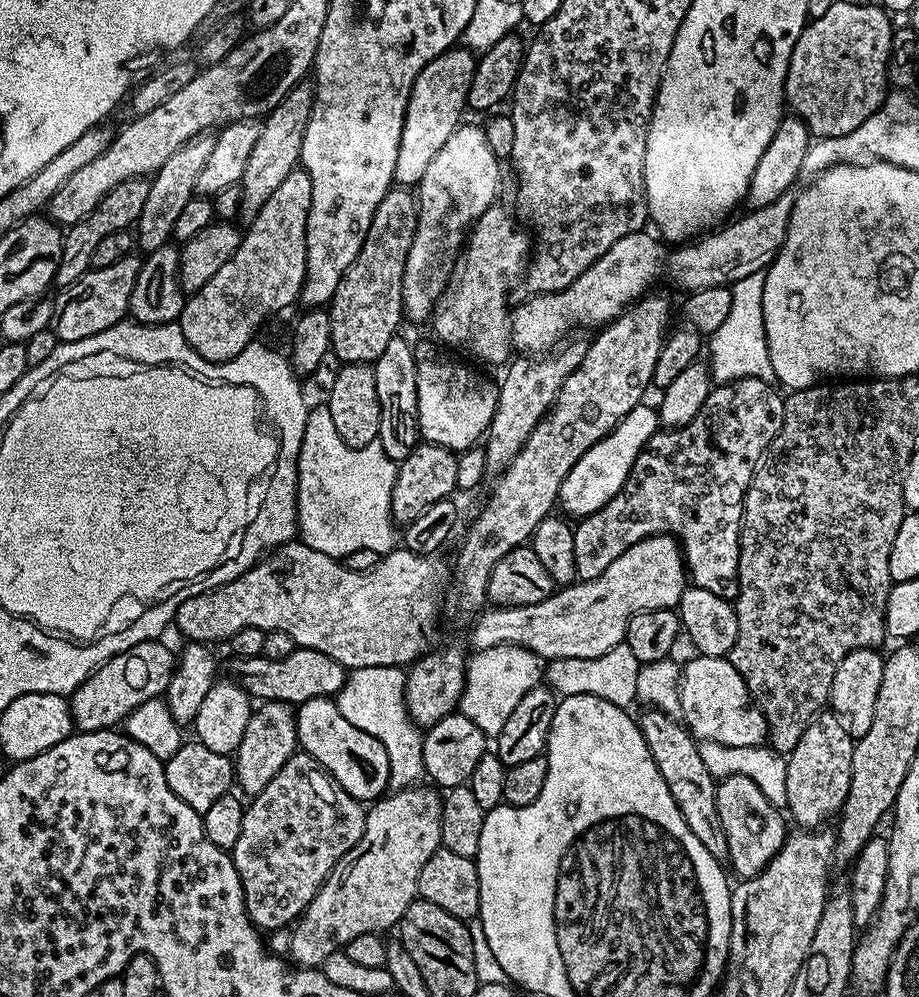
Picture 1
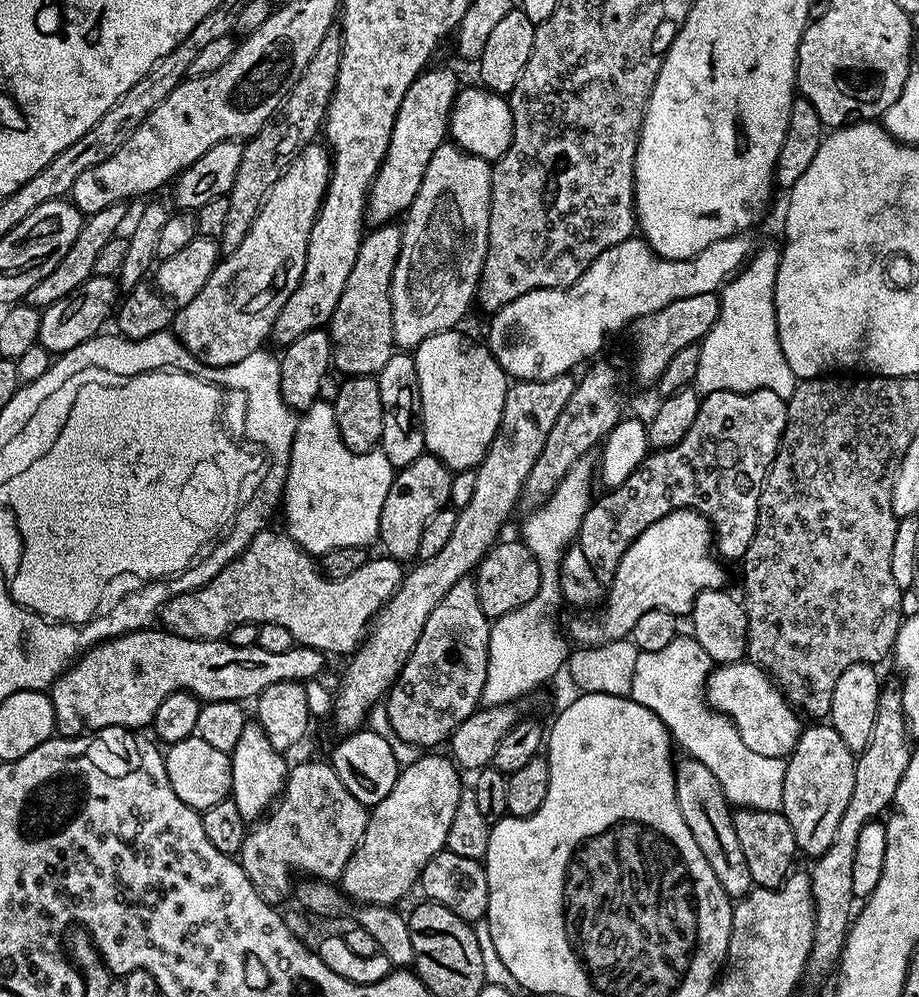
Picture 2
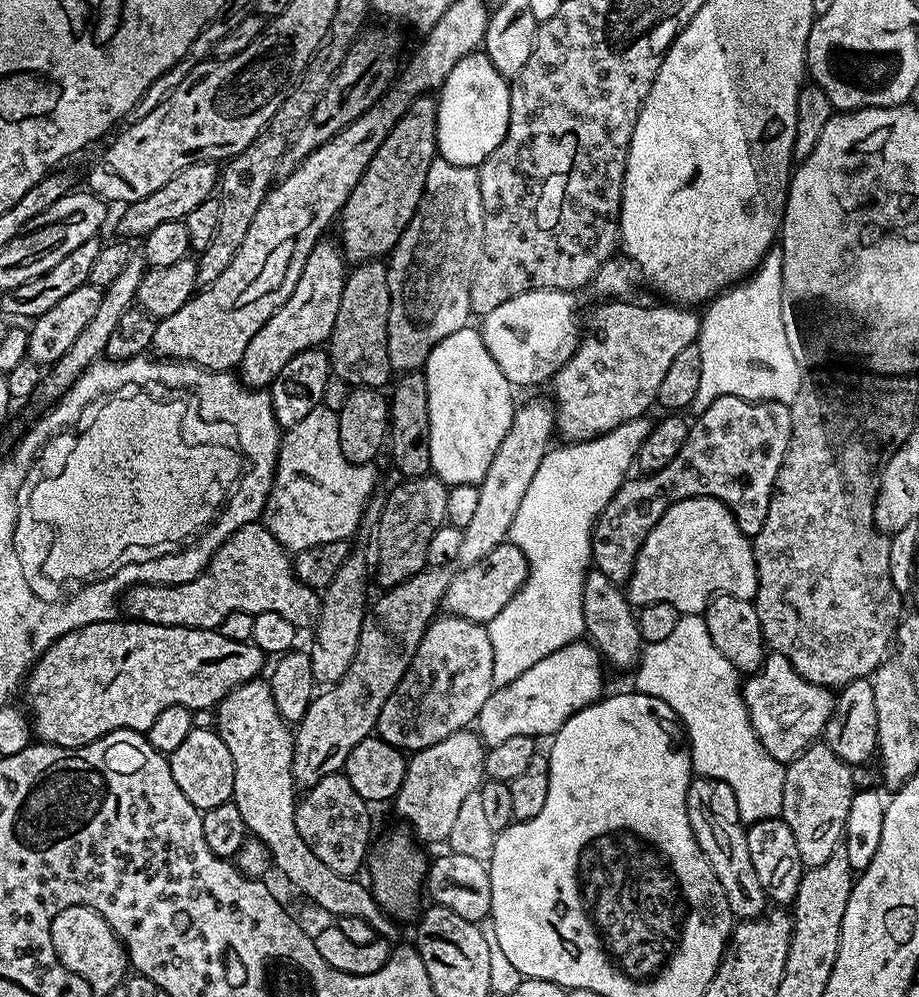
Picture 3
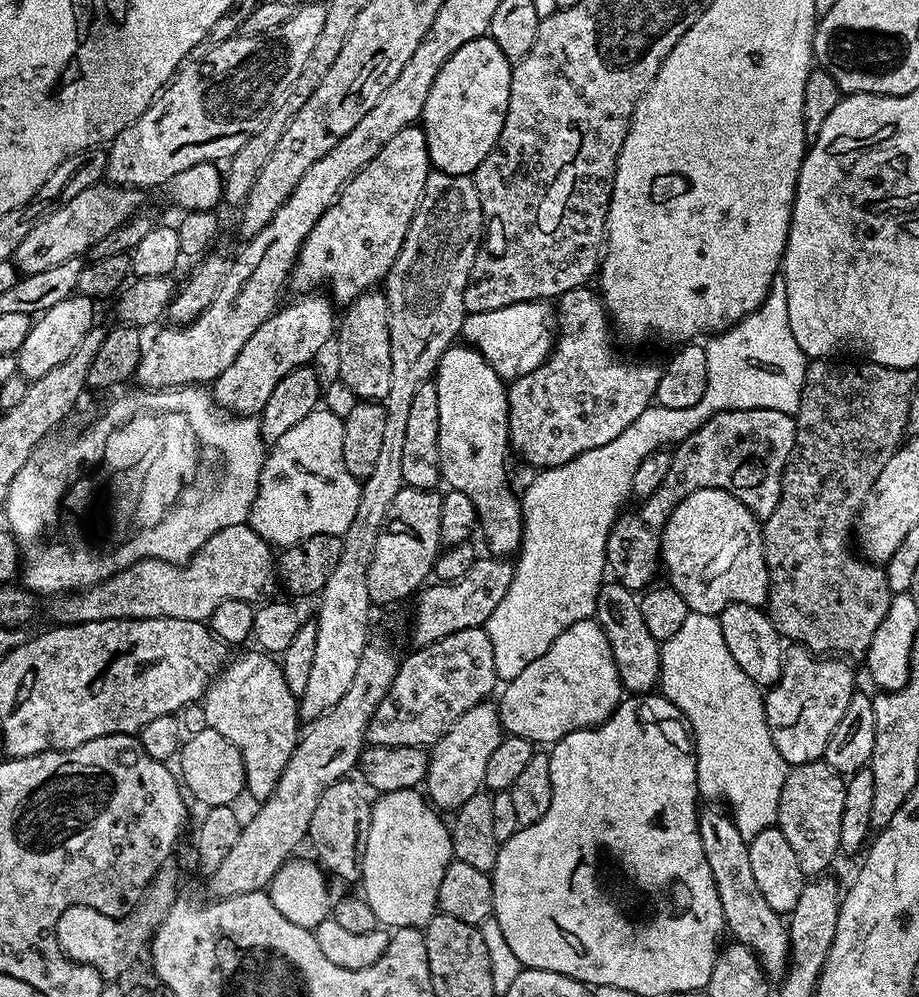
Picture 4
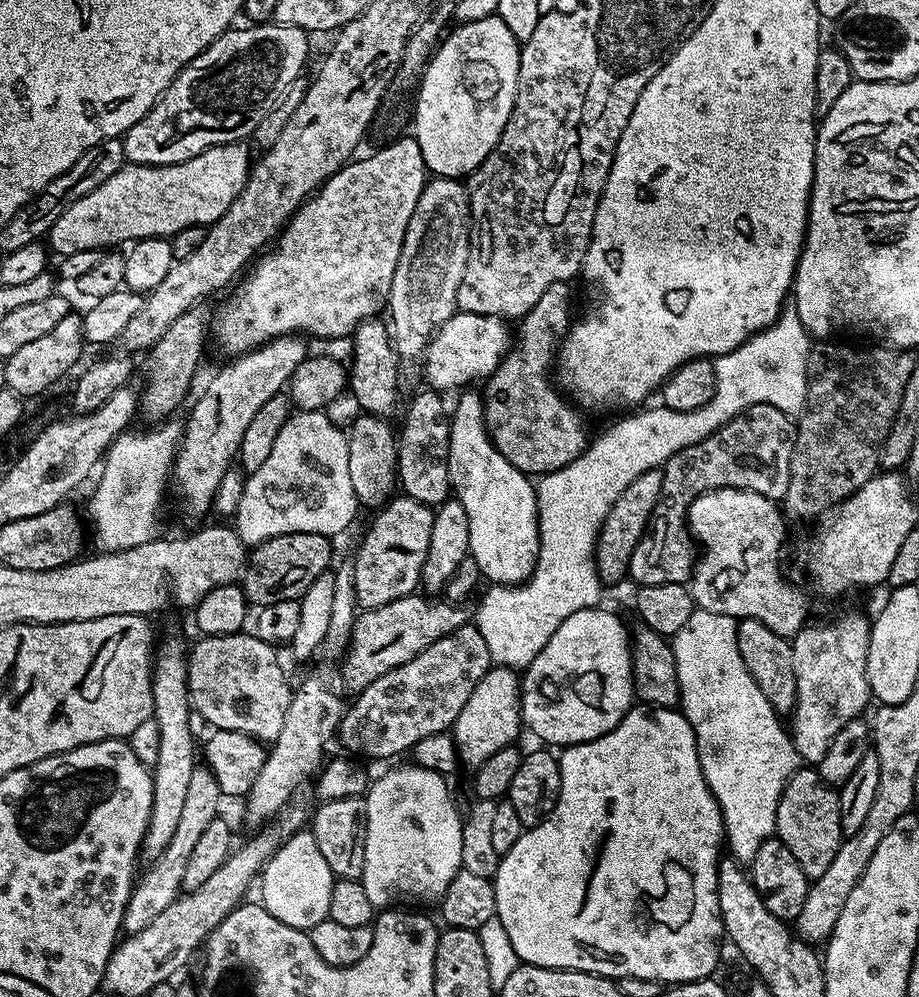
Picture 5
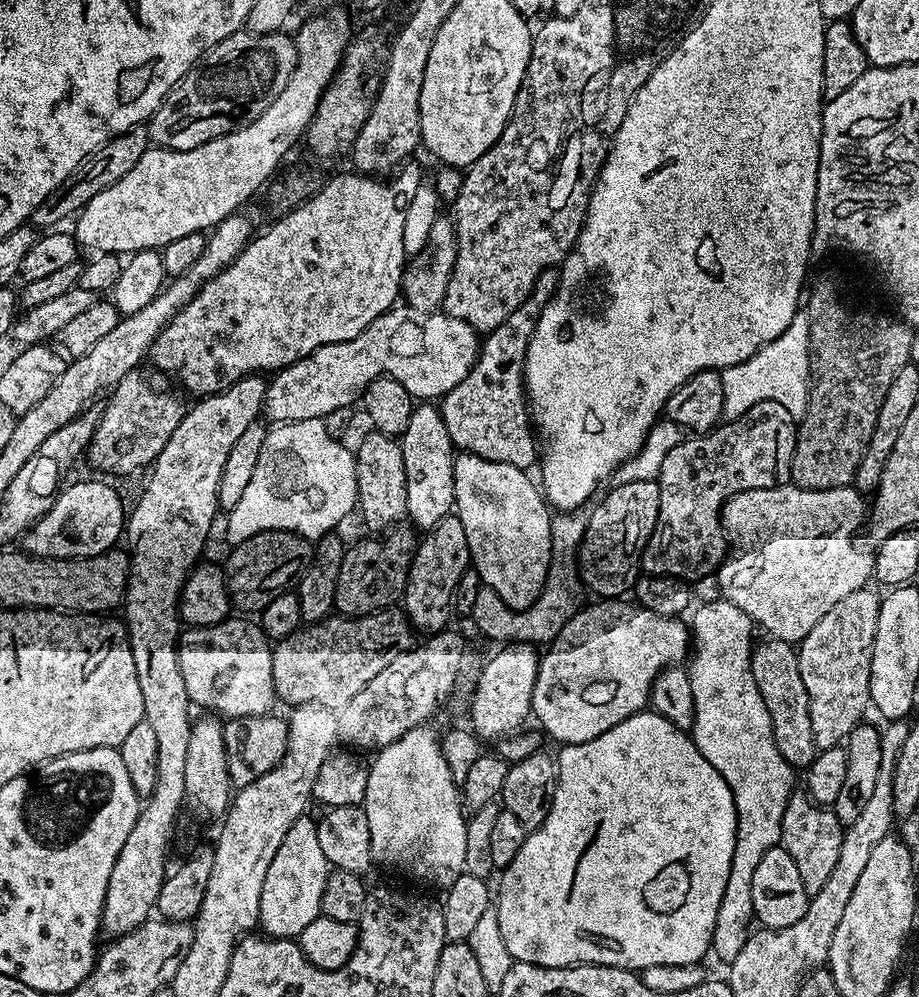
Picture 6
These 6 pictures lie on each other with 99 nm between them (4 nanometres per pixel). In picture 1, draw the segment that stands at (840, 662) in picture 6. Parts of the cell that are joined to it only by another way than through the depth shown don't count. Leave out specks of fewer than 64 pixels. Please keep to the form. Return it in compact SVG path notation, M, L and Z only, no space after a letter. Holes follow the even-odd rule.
M693 655L693 660L683 665L680 674L680 710L679 715L689 732L700 742L725 744L735 748L754 748L765 743L768 723L759 708L752 703L746 682L738 670L723 656Z

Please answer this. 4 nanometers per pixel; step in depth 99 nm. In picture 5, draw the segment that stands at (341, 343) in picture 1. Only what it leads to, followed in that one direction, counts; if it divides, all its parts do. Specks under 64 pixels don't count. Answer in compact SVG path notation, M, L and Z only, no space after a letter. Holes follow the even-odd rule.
M373 318L364 321L356 328L354 335L351 337L352 343L352 368L350 364L350 371L346 376L346 384L350 391L354 394L354 398L358 398L358 406L361 413L370 416L383 416L385 418L391 417L391 412L395 410L396 403L400 400L400 368L396 349L392 347L392 337L390 335L390 328L387 323L383 324L383 319Z

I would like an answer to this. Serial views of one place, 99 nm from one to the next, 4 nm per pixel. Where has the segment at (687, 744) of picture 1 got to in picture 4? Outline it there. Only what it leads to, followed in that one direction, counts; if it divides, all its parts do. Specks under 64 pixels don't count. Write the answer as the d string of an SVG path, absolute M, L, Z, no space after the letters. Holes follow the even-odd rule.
M708 802L699 809L702 850L706 850L706 862L710 862L710 874L714 874L714 886L718 890L718 902L722 902L725 929L732 932L731 939L745 944L764 968L769 978L783 977L788 970L788 926L785 917L770 910L770 905L758 890L754 870L750 867L748 841L738 834L736 823L720 802Z

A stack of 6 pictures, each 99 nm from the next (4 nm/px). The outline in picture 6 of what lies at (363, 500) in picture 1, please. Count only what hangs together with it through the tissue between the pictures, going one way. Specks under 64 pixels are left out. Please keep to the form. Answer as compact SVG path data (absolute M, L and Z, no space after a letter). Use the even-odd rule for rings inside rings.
M323 420L277 423L268 428L266 442L262 442L262 454L258 454L258 466L254 466L254 474L238 506L227 509L229 545L241 544L254 534L270 530L297 532L315 542L336 530L351 512L353 515L356 507L356 457L353 449L337 437L326 434Z

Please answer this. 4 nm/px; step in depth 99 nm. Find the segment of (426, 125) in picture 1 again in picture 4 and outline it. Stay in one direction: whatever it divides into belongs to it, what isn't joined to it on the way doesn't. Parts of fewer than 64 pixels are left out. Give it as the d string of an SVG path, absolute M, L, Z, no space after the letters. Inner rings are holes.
M423 127L398 130L398 134L394 134L394 138L390 138L390 142L386 142L386 146L378 150L374 159L341 190L340 197L333 202L330 210L326 210L326 214L318 218L314 230L310 230L306 242L300 248L300 257L297 258L290 277L291 287L296 287L297 293L304 294L309 290L319 289L316 288L319 284L332 284L331 299L337 305L347 306L363 292L373 291L377 286L383 285L402 250L406 230L422 198L429 171L428 143Z

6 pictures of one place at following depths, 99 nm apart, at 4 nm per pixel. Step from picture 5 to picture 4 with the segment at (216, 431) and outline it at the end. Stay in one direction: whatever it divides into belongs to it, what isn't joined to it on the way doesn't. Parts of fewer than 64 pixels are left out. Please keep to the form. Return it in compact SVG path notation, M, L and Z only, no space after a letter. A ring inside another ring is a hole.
M320 294L297 295L293 304L285 303L250 334L246 346L238 350L238 358L234 358L211 385L217 409L237 416L259 417L270 394L274 394L274 386L278 386L290 370L311 365L312 359L327 346L328 339L330 344L338 328L338 312L327 295L316 295Z

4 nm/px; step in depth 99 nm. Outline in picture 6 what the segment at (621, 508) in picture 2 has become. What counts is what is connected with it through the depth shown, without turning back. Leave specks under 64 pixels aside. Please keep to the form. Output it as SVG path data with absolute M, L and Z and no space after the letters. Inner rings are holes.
M767 400L750 406L738 419L721 423L707 434L681 439L680 444L666 454L657 479L659 518L643 550L641 571L650 576L678 577L685 582L708 575L711 577L723 564L730 547L720 521L725 502L734 493L773 488L791 477L797 427L797 421L793 420L786 406L778 406L778 402Z

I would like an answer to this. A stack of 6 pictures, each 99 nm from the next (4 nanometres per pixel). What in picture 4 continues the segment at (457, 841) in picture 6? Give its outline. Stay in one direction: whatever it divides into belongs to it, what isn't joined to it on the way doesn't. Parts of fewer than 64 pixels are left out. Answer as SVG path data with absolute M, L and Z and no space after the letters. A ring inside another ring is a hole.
M407 788L406 790L394 790L385 792L375 797L372 805L372 817L370 818L370 834L366 838L366 854L362 858L362 874L359 883L364 884L362 895L366 902L370 902L370 910L374 910L374 918L377 925L383 926L388 930L397 928L418 928L425 929L432 917L438 912L438 886L442 886L442 874L446 874L446 866L451 864L454 857L452 854L452 833L446 820L440 816L441 813L430 803L427 795L423 791Z

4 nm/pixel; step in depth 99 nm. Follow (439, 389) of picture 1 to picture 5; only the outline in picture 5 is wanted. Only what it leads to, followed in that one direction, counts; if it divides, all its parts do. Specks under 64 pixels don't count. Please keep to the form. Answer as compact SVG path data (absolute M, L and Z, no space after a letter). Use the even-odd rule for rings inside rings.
M476 390L461 391L457 395L461 396L456 400L456 409L451 409L450 412L450 427L448 429L448 482L455 499L460 500L462 507L466 509L466 522L470 522L468 555L474 558L474 562L478 562L478 570L481 577L492 584L515 586L523 584L525 580L532 577L532 572L536 568L536 559L540 556L540 516L536 513L536 488L533 481L525 473L519 472L517 468L510 466L510 462L506 462L506 458L502 458L502 454L496 449L491 438L488 437L488 430L484 426L484 402L481 393L479 391L472 391Z

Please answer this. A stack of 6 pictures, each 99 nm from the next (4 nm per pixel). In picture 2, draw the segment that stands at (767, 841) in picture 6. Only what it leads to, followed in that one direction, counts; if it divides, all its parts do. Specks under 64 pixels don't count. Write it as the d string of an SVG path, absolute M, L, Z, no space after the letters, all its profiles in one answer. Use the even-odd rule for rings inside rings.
M680 634L670 646L657 652L640 652L634 671L630 699L646 706L664 725L677 745L685 748L691 759L702 762L718 778L729 805L737 809L753 808L779 812L782 809L782 786L786 778L785 757L766 758L742 742L742 734L727 716L708 707L702 689L714 665L691 635Z

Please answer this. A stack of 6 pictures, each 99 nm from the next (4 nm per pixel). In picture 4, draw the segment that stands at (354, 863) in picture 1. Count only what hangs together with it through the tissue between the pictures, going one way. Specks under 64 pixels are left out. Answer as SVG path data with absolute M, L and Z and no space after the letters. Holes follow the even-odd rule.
M495 703L475 704L446 734L431 745L428 758L428 778L426 795L437 809L455 810L466 802L466 798L474 798L474 794L484 788L486 766L490 754L498 747L498 742L505 738L504 727L500 721L500 710Z

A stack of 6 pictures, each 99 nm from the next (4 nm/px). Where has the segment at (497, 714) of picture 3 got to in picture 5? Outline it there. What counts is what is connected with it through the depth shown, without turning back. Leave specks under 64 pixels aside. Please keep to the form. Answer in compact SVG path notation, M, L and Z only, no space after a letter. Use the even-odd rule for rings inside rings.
M603 606L578 610L574 614L570 614L570 618L566 618L566 622L562 622L562 626L558 626L558 630L554 630L554 634L550 634L550 642L546 642L546 646L542 646L542 650L536 655L534 662L530 662L528 667L523 669L520 685L520 718L523 727L527 731L529 728L538 739L545 740L548 744L560 744L559 746L590 742L594 738L614 730L614 726L618 726L618 722L622 722L622 718L634 704L634 689L632 687L633 651L634 645L630 639L629 625L627 623L624 625L614 613L607 612Z

